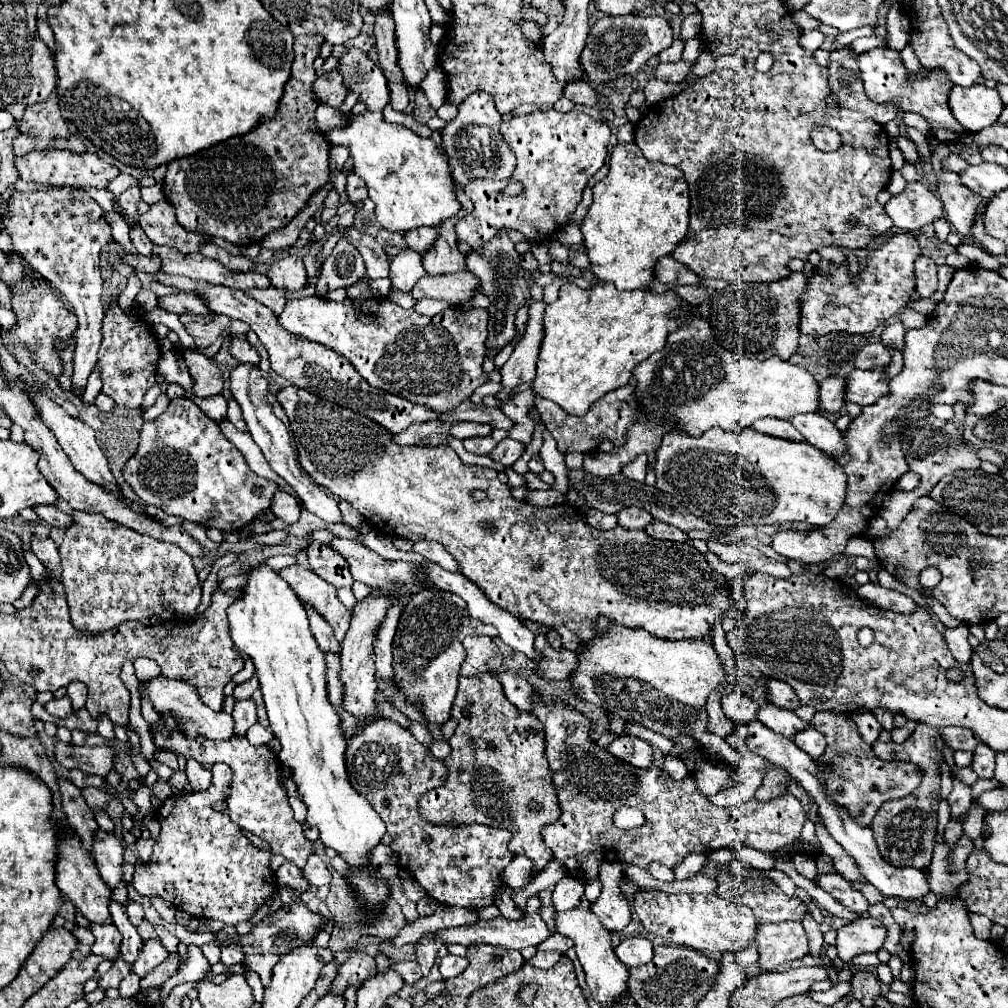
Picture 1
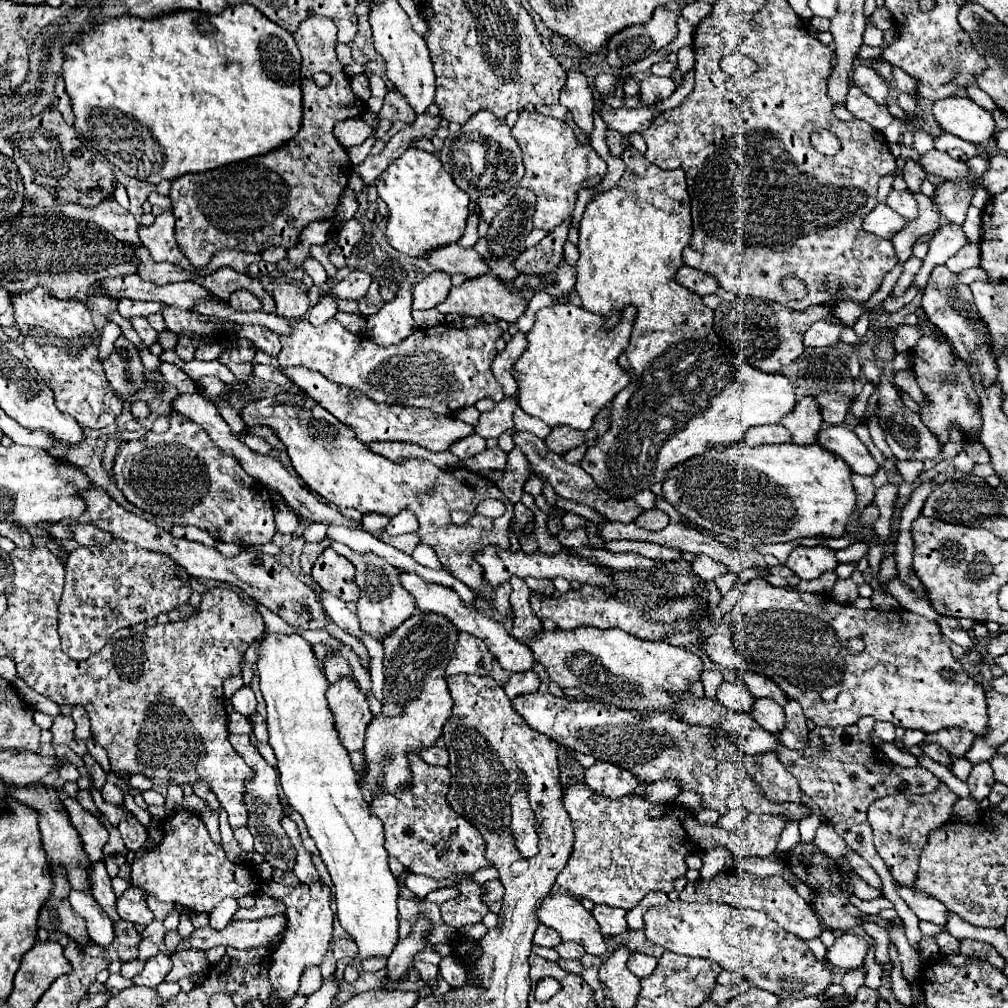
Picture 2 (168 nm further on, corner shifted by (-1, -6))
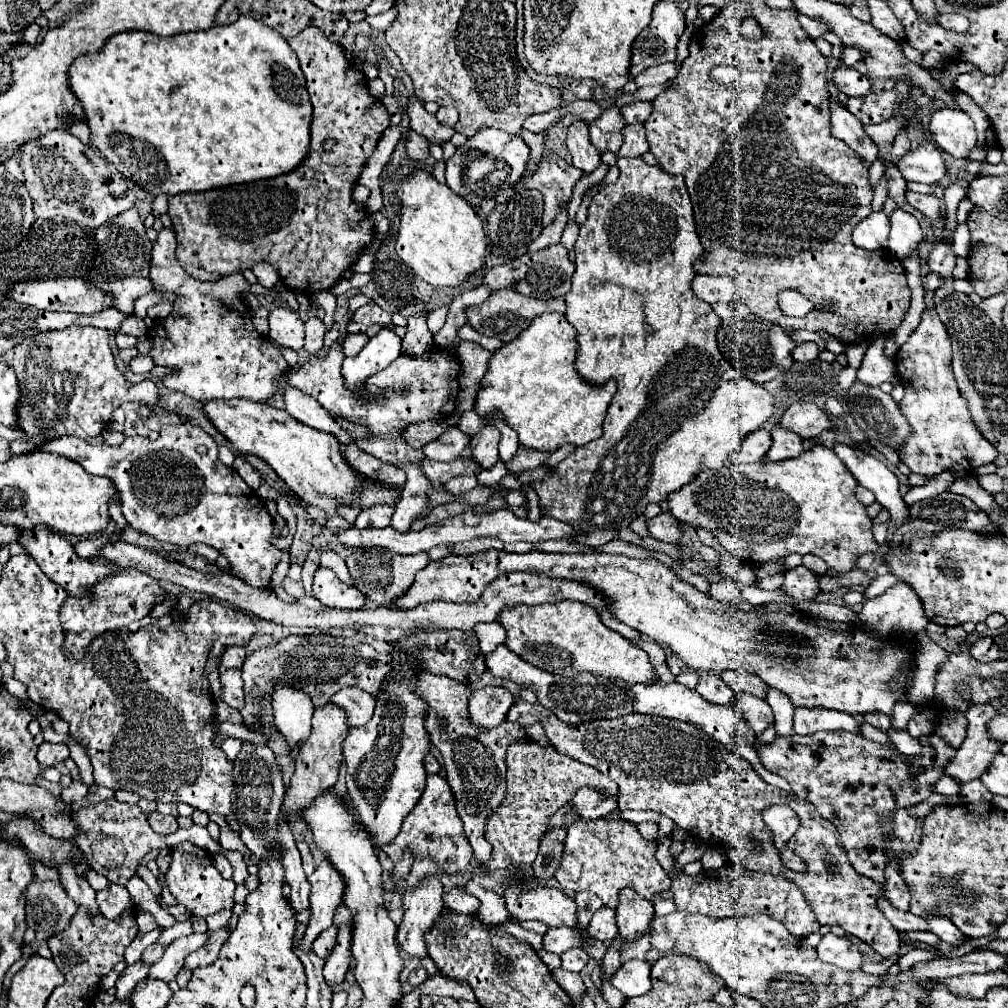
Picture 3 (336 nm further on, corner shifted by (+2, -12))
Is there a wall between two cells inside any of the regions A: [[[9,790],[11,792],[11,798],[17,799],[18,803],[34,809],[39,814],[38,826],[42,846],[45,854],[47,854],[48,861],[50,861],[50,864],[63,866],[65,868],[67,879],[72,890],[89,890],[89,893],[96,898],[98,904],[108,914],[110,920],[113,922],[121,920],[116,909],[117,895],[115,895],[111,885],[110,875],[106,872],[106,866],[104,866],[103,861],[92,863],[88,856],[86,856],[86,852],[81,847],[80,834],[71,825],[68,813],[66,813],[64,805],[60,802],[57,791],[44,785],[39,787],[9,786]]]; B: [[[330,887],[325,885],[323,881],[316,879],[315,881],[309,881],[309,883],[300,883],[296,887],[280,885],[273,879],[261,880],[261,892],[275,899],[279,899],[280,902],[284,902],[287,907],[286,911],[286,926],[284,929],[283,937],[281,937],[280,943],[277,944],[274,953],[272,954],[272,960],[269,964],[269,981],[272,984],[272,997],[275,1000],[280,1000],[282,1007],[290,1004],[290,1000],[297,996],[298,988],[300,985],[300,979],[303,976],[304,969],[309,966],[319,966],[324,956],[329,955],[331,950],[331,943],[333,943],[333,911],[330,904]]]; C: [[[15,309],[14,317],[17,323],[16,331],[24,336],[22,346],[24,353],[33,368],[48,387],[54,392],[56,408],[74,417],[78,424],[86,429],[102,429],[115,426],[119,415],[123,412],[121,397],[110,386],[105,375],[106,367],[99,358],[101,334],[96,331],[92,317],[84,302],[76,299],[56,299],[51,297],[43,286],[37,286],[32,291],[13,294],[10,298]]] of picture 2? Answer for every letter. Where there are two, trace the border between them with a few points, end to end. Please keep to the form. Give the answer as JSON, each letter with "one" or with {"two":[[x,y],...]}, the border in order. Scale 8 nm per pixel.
{"A":{"two":[[91,862],[88,865],[89,889]]},"B":"one","C":"one"}

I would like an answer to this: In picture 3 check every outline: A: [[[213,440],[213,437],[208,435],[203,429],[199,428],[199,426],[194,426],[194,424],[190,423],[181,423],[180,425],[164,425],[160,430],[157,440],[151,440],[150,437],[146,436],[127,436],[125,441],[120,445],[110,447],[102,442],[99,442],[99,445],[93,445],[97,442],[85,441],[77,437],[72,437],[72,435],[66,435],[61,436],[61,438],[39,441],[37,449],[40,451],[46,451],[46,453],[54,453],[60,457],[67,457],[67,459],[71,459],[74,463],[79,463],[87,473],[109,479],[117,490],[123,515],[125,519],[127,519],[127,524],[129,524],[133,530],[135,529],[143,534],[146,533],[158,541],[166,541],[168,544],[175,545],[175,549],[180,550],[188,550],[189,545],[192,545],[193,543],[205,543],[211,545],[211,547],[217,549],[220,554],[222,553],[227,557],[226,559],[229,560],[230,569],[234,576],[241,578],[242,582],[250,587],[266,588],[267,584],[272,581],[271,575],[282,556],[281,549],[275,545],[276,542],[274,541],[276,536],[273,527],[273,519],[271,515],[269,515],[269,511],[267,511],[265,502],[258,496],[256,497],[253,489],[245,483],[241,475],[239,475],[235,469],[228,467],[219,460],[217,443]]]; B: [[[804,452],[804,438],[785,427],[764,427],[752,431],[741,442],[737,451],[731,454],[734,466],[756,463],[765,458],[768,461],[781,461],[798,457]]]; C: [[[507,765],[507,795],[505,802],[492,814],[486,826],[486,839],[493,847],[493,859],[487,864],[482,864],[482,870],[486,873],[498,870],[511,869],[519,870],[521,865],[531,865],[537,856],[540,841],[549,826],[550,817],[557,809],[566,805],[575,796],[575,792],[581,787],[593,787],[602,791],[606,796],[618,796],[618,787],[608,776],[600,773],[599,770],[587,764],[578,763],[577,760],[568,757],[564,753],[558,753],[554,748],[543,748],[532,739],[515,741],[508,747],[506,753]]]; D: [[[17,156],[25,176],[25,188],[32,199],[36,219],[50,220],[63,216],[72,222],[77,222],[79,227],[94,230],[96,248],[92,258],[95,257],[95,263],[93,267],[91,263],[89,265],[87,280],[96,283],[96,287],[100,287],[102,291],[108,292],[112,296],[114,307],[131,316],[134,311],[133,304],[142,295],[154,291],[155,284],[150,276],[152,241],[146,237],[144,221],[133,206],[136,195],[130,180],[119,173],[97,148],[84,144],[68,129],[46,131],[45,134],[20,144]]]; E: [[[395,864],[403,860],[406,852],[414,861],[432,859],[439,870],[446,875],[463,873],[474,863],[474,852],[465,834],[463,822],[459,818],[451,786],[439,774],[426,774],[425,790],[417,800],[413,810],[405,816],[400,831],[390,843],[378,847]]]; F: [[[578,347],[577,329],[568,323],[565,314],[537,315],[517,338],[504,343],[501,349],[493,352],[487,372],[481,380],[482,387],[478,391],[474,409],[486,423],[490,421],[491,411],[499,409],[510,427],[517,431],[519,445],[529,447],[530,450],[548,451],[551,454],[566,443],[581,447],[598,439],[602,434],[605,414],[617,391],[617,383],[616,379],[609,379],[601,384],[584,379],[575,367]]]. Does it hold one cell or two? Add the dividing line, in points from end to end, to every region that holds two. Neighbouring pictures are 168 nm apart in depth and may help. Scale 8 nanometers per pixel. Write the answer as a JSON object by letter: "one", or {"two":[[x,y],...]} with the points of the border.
{"A":"one","B":{"two":[[769,429],[772,442],[764,457]]},"C":"one","D":{"two":[[133,208],[128,208],[93,229]]},"E":"one","F":"one"}

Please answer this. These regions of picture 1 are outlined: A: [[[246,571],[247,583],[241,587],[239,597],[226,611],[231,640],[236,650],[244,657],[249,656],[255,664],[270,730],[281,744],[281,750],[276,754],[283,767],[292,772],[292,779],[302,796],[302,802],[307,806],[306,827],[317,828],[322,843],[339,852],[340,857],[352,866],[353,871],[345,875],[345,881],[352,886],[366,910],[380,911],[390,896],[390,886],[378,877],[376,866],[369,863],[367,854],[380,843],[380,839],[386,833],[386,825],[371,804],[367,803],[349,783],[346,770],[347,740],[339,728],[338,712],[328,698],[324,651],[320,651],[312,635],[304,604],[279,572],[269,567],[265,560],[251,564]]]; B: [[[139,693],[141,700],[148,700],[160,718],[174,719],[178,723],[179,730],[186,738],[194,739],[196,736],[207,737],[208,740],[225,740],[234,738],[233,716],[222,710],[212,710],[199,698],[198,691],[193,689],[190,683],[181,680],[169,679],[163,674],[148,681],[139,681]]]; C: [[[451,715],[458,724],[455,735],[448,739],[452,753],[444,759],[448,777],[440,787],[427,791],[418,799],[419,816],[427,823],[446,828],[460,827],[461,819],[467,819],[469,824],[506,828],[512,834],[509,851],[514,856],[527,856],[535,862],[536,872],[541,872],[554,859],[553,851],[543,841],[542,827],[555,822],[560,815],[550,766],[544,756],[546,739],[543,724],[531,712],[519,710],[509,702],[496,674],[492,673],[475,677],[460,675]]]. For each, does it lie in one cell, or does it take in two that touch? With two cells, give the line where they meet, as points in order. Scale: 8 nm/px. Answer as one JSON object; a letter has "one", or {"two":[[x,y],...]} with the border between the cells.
{"A":"one","B":"one","C":"one"}

